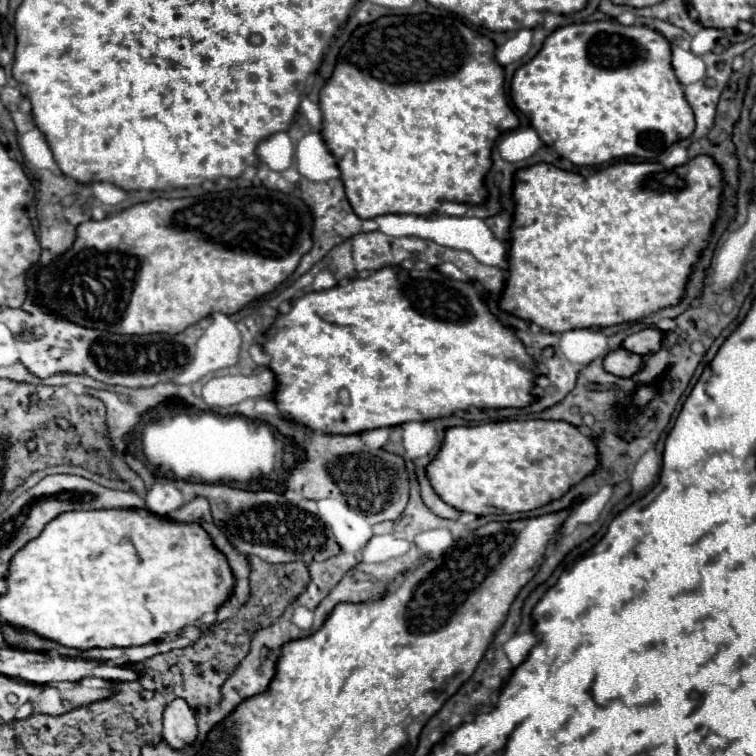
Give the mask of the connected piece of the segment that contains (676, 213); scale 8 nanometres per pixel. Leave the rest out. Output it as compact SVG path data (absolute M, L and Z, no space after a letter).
M706 154L696 156L688 162L688 174L686 174L686 164L666 168L664 164L658 164L658 162L628 162L628 160L616 162L588 178L584 178L576 172L556 168L552 164L544 164L544 162L518 170L516 182L514 182L516 216L514 216L514 224L510 228L510 232L512 232L510 270L508 270L506 290L504 290L500 308L538 324L542 330L568 332L574 328L606 328L606 326L614 326L614 324L634 322L634 320L646 318L662 308L680 304L680 300L686 294L686 284L692 274L692 266L698 262L702 250L710 244L714 224L716 224L718 212L720 212L720 194L724 192L724 188L726 188L726 182L724 182L720 164L712 156L706 156Z

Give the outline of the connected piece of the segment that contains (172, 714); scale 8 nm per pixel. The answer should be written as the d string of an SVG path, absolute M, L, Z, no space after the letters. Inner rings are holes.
M172 700L164 710L164 740L170 748L182 750L198 736L196 712L184 700Z

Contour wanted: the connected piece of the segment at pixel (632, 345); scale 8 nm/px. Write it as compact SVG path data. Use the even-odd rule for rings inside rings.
M656 328L640 330L624 340L624 348L634 352L634 354L640 354L640 356L654 354L662 348L662 338L664 338L662 330L656 330Z

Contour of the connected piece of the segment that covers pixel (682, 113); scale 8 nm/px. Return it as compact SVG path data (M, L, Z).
M612 18L554 30L542 50L516 70L510 92L542 142L576 166L598 166L620 158L652 160L694 132L692 108L672 68L670 42L648 26L624 26Z

